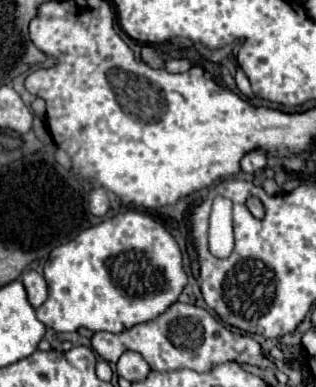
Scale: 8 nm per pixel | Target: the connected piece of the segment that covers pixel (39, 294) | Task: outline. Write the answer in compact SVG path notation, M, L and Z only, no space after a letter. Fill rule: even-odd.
M28 270L22 274L22 284L28 292L28 302L32 304L32 308L38 308L46 298L48 298L48 286L46 286L46 280L34 272L34 270Z

